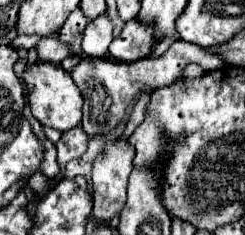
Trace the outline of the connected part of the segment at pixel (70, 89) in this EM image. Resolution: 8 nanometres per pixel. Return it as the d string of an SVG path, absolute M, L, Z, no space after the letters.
M36 60L30 68L24 70L22 80L24 80L26 90L28 90L30 112L42 126L50 126L50 128L56 128L60 132L66 132L70 128L80 126L82 96L80 96L80 90L76 88L76 84L72 82L70 74L60 64L50 64L50 62Z

